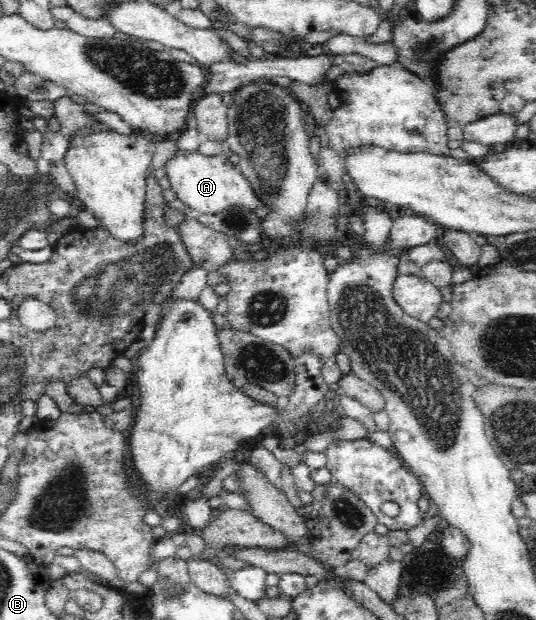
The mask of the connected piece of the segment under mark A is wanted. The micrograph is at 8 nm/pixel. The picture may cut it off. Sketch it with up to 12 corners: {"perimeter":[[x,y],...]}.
{"perimeter":[[176,149],[163,174],[177,199],[220,215],[270,206],[238,164]]}

